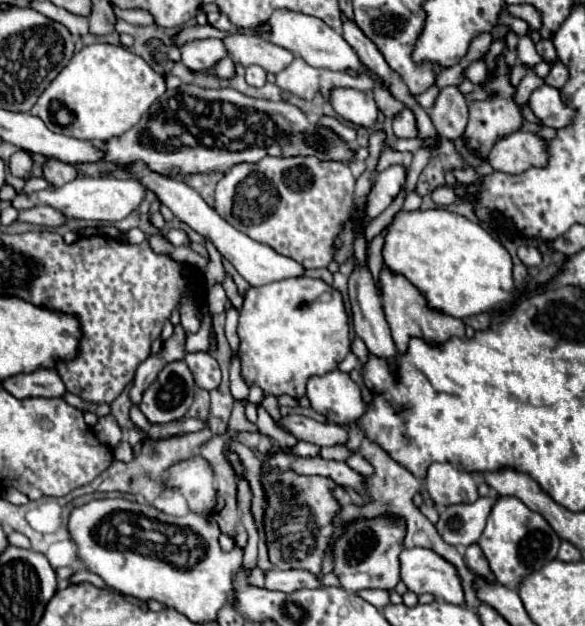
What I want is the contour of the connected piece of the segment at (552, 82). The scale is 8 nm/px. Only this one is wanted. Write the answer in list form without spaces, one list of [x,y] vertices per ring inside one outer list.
[[[554,62],[548,76],[544,78],[544,84],[552,86],[552,88],[562,88],[564,86],[564,80],[568,80],[568,70],[564,68],[564,64],[560,62]]]

